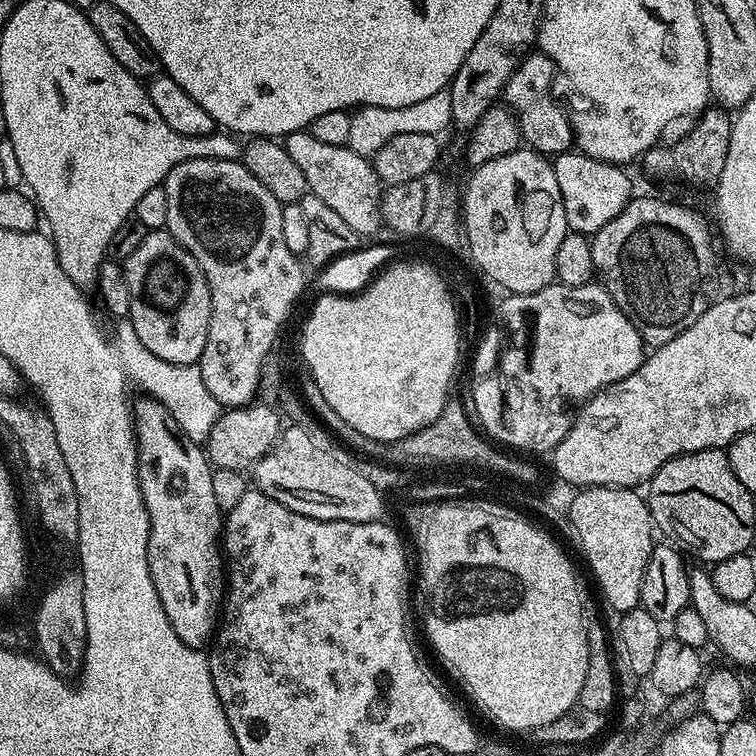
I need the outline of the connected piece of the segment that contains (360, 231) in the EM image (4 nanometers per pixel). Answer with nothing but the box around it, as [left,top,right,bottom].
[282,130,382,237]

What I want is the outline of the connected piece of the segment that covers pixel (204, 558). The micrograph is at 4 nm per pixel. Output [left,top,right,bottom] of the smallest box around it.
[131,398,226,649]

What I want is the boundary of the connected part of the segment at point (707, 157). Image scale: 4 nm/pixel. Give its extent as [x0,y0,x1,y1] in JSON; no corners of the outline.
[642,106,733,189]

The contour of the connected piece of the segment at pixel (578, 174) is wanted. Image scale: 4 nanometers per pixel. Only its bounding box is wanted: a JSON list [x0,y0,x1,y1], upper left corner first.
[551,150,633,234]

